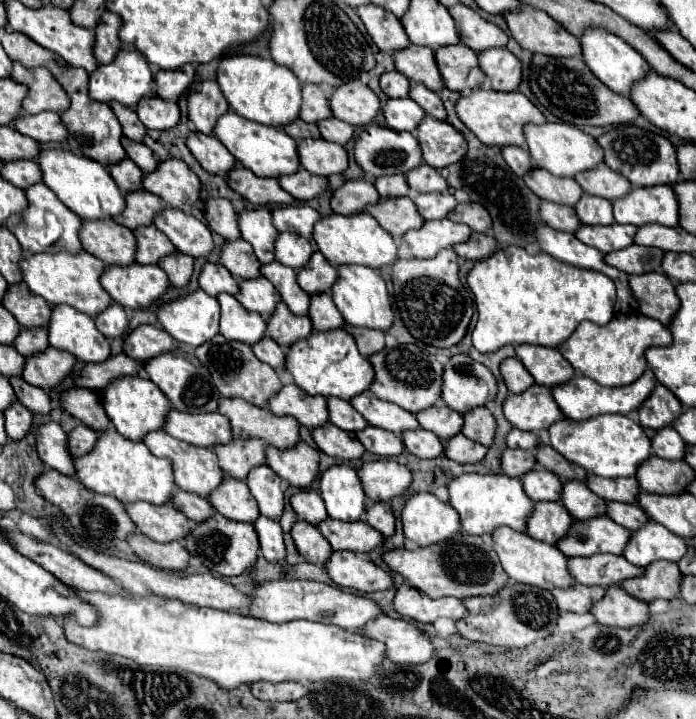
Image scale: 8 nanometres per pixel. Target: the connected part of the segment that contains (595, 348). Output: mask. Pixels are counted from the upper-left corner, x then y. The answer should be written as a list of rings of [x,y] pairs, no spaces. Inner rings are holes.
[[[616,314],[608,324],[598,326],[594,322],[580,322],[572,338],[558,346],[560,354],[580,374],[596,380],[602,386],[624,386],[632,384],[646,370],[644,352],[648,346],[670,346],[672,334],[666,326],[654,318],[642,314]]]

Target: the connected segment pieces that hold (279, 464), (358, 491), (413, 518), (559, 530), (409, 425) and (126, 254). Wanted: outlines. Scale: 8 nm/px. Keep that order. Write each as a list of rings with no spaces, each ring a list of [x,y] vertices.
[[[298,442],[286,450],[266,446],[266,466],[292,486],[310,488],[314,476],[318,474],[318,452],[306,442]]]
[[[334,464],[320,474],[320,496],[326,512],[334,520],[356,522],[364,518],[366,496],[358,474],[346,464]]]
[[[430,492],[412,494],[402,508],[400,520],[404,522],[402,530],[408,548],[430,546],[432,542],[450,538],[460,530],[456,510]]]
[[[534,502],[526,524],[526,534],[554,544],[556,538],[566,534],[568,524],[572,524],[572,516],[560,506],[560,502]]]
[[[362,392],[354,398],[350,398],[350,404],[364,416],[364,420],[372,426],[378,426],[382,430],[402,434],[404,430],[414,430],[420,424],[416,422],[412,412],[404,412],[400,406],[392,402],[378,400],[370,392]]]
[[[82,218],[78,236],[82,248],[100,258],[108,266],[112,264],[126,266],[134,262],[136,238],[132,230],[116,224],[112,218],[102,218],[102,220]]]

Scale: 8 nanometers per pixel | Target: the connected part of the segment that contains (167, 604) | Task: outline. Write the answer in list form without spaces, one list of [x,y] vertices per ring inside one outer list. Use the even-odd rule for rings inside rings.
[[[72,588],[76,596],[90,606],[96,608],[98,620],[96,626],[80,626],[72,616],[62,620],[64,636],[68,642],[84,648],[84,650],[102,650],[112,656],[122,656],[134,660],[140,666],[166,666],[174,670],[186,670],[200,674],[204,678],[212,678],[218,686],[232,690],[240,684],[250,684],[258,680],[266,682],[316,682],[316,680],[364,680],[376,672],[376,666],[384,660],[384,644],[364,638],[358,632],[340,630],[338,626],[308,622],[308,620],[292,620],[284,624],[274,624],[266,620],[256,620],[242,616],[238,612],[214,610],[214,608],[198,608],[192,604],[184,604],[174,598],[162,596],[124,596],[124,594],[106,594],[106,592],[84,592]]]

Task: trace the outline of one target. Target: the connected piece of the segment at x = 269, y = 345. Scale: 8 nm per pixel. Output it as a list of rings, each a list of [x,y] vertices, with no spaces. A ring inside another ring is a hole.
[[[268,336],[260,338],[252,346],[252,352],[256,354],[258,360],[270,364],[272,368],[284,368],[284,350],[276,342],[272,342],[272,338],[268,338]]]

